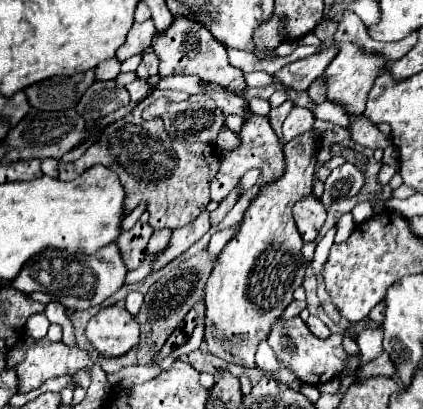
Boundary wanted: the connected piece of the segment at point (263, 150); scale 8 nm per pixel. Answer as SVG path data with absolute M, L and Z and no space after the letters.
M250 111L250 115L246 117L246 121L242 123L242 131L240 131L240 139L242 139L242 145L238 145L234 151L228 151L224 153L222 157L222 163L220 163L220 169L214 177L214 181L210 183L210 199L212 201L222 201L238 183L238 179L244 175L244 171L252 169L252 167L258 167L262 171L262 177L264 177L264 183L270 183L274 181L282 169L284 169L284 157L282 157L282 145L276 137L276 133L272 131L270 123L268 123L268 117L264 115L256 115Z

